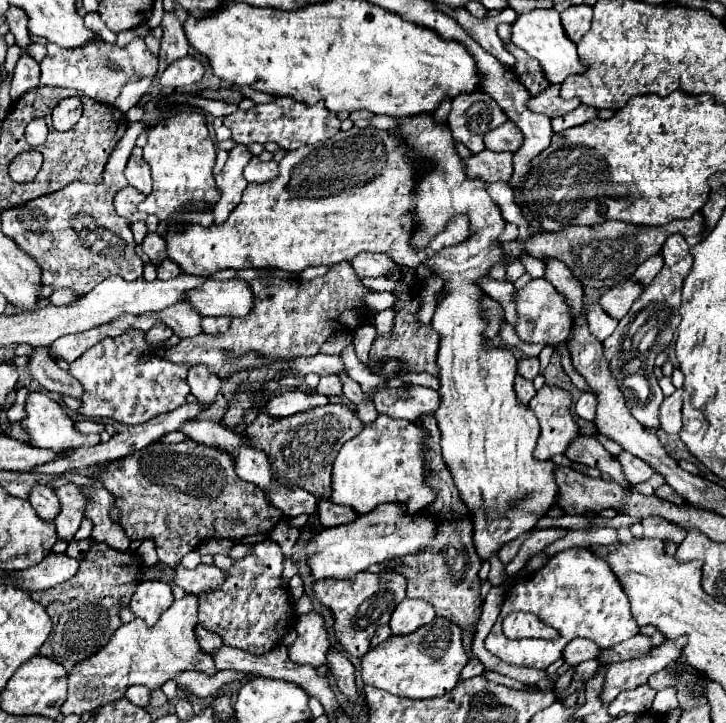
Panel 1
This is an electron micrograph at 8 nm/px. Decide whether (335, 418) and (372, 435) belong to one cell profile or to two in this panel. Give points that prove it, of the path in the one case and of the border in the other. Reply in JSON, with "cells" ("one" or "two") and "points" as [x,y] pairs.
{"cells":"two","points":[[329,499],[332,494],[333,462],[336,460],[342,445],[356,437],[358,433],[361,433],[364,430],[365,424]]}

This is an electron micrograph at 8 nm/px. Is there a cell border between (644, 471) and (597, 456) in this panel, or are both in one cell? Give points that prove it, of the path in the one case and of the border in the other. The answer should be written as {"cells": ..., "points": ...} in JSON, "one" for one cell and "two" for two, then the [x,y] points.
{"cells":"two","points":[[616,456],[616,459],[618,459],[618,461],[620,461],[621,463],[625,476],[628,478],[628,481],[632,485]]}

